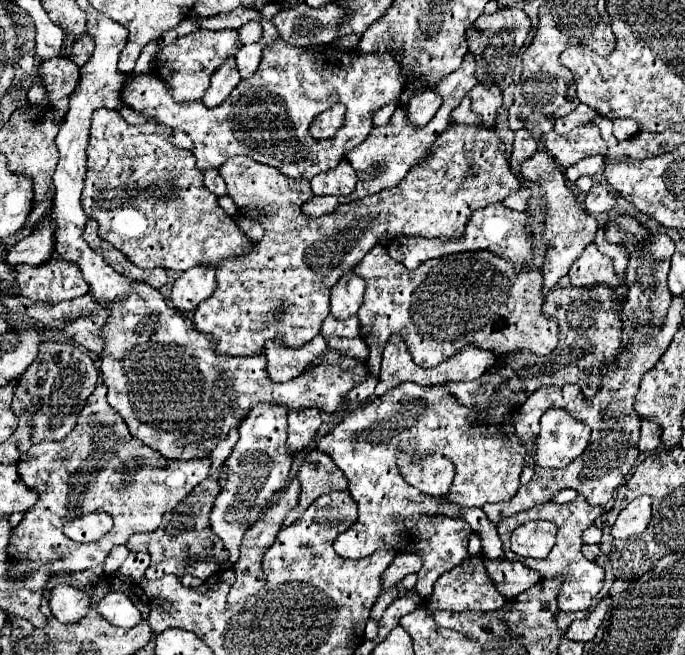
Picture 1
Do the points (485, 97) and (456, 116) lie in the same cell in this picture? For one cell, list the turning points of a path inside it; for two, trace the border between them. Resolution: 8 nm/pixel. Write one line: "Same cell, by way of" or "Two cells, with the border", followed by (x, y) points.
Two cells, with the border (468, 95), (470, 96), (471, 110), (476, 115), (480, 116), (479, 125)

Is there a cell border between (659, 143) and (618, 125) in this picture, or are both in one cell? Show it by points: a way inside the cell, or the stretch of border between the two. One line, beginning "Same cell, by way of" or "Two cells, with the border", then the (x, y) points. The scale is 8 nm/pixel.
Two cells, with the border (611, 122), (611, 131), (616, 141), (628, 140), (640, 131)

